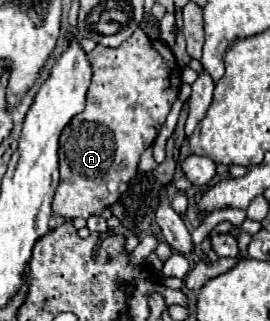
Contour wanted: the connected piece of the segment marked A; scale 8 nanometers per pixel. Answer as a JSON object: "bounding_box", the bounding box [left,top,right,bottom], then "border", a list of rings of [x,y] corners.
{"bounding_box":[51,29,181,219],"border":[[[137,29],[117,49],[97,45],[91,53],[87,53],[87,61],[93,67],[91,85],[87,89],[87,105],[67,123],[59,141],[61,181],[53,195],[51,209],[55,215],[65,219],[87,219],[89,215],[101,215],[103,209],[115,203],[123,191],[127,191],[127,183],[137,175],[139,155],[153,145],[181,87],[181,69],[175,55],[161,39],[147,37],[143,29]]]}

